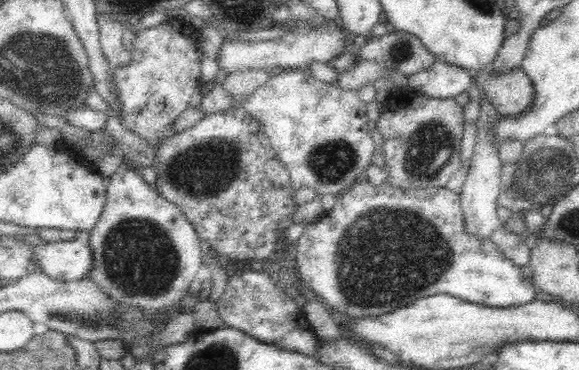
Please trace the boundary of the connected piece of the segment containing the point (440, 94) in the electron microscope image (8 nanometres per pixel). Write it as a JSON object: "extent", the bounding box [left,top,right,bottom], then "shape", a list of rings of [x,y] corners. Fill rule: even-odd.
{"extent":[407,59,472,99],"shape":[[[436,59],[431,67],[410,75],[407,87],[415,94],[447,99],[466,92],[472,77],[468,70]]]}

